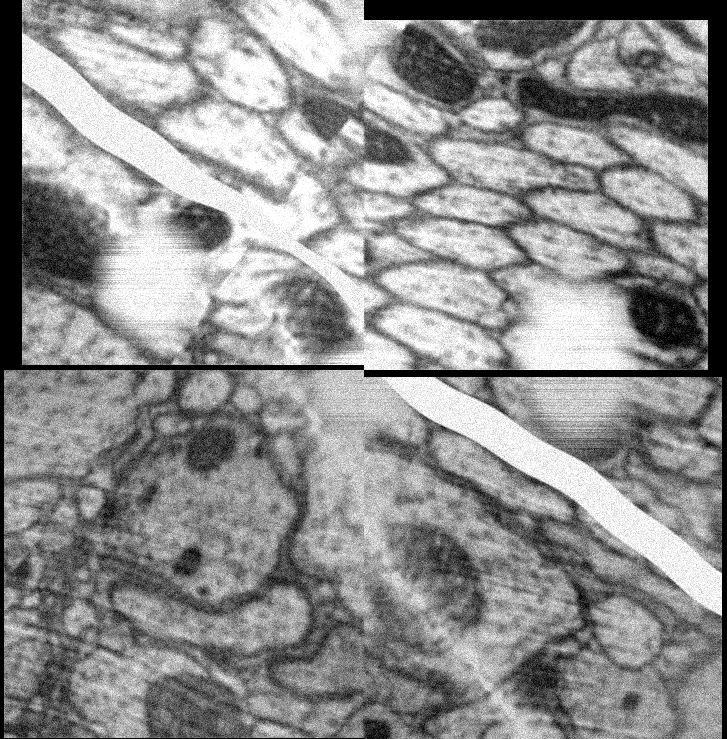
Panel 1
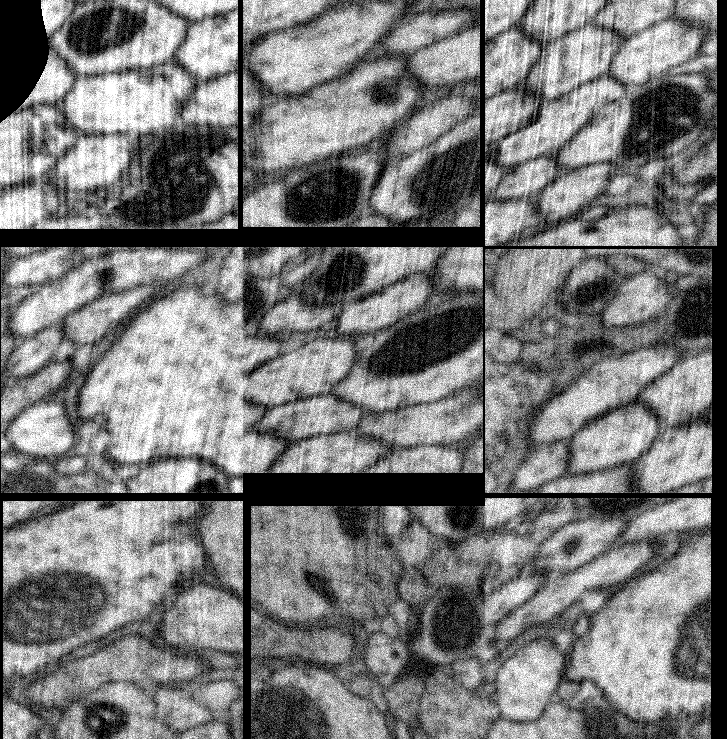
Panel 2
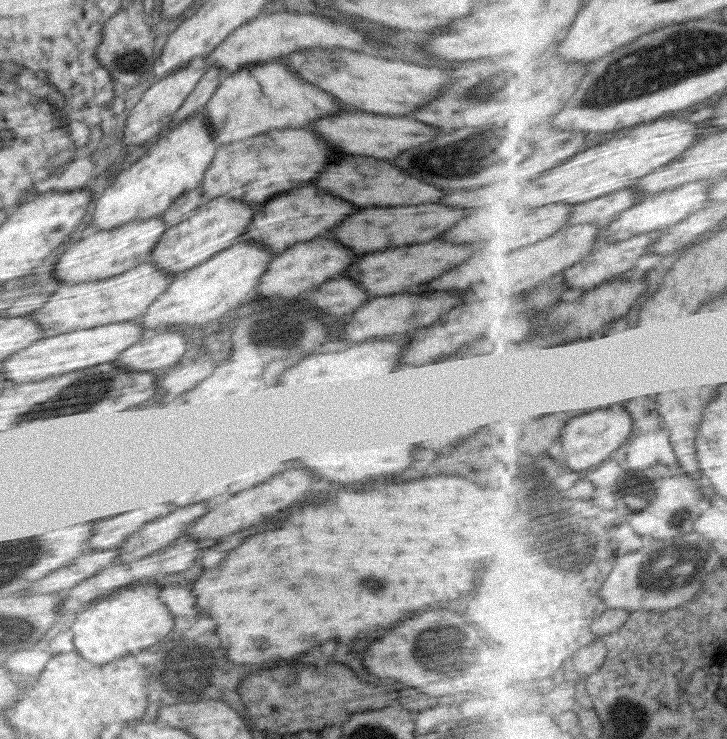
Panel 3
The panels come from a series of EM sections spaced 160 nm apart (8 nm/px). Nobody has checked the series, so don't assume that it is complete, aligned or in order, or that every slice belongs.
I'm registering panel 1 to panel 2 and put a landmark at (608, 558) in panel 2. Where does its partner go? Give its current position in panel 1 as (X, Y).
(552, 519)

